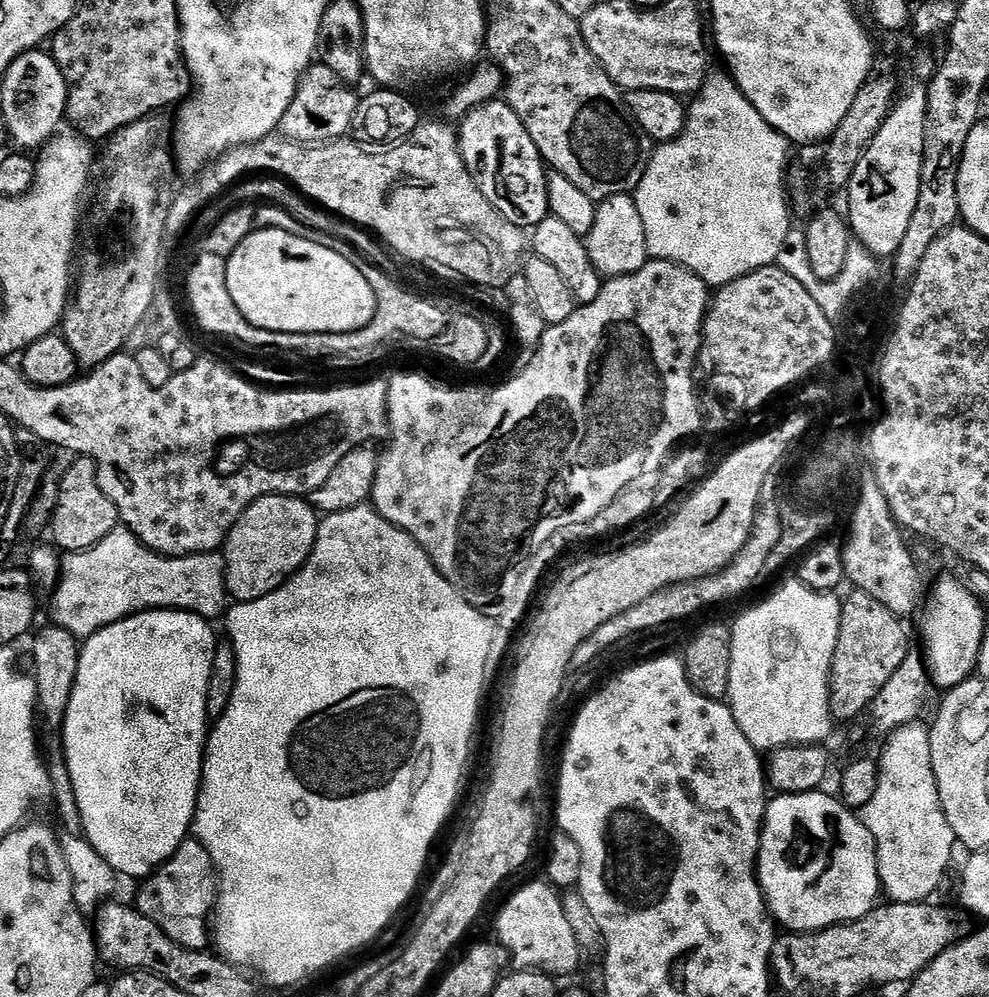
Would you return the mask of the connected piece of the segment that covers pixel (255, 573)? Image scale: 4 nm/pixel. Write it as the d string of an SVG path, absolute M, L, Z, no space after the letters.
M263 496L255 500L240 515L222 549L229 597L236 602L253 600L278 590L278 586L285 584L308 561L308 556L312 553L312 547L316 541L317 527L318 513L307 499L299 496Z

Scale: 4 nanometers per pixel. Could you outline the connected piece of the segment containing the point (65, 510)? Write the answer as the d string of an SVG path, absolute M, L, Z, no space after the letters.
M76 458L71 462L73 464L65 470L64 476L59 477L60 493L50 525L51 543L64 554L90 550L120 524L120 515L114 502L110 502L102 486L98 486L95 464L83 458Z

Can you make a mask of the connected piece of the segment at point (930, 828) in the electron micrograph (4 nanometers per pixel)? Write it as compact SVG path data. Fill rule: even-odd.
M912 721L892 733L885 739L886 746L878 758L880 766L878 787L874 797L860 810L863 824L875 839L876 857L879 864L879 878L883 893L898 904L925 903L942 882L957 845L954 832L946 821L938 798L937 780L934 778L932 759L930 758L930 730L919 721Z

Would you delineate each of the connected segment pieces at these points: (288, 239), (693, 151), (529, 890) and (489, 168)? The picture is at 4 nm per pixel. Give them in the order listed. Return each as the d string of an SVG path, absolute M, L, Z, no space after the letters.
M259 228L257 232L251 232L246 240L234 249L232 255L227 257L227 262L226 286L230 286L230 298L234 298L234 306L238 306L238 310L242 310L242 314L246 319L262 330L289 332L290 334L296 335L346 334L354 330L362 330L362 326L366 326L366 322L370 322L370 318L374 318L377 305L374 290L371 288L366 278L363 277L362 271L358 270L353 263L345 260L342 254L336 254L334 251L328 250L326 246L320 246L315 242L306 242L306 238L298 238L286 230Z
M727 71L708 75L691 103L687 105L688 121L682 134L653 151L634 199L638 214L642 214L649 257L681 264L702 278L704 284L718 289L734 282L734 278L776 263L778 250L790 229L790 196L786 191L790 141L754 110Z
M548 882L518 889L501 906L496 916L496 936L500 939L499 947L508 951L513 969L539 970L561 978L580 968L582 953L575 941L573 927L566 922L561 893Z
M503 99L487 100L482 106L470 110L458 124L460 153L462 162L466 162L466 170L474 178L478 190L492 203L492 208L502 218L506 218L516 228L531 230L541 224L550 214L548 211L548 177L549 169L540 157L538 146L534 146L534 138L530 138L530 130L514 114L514 110Z

